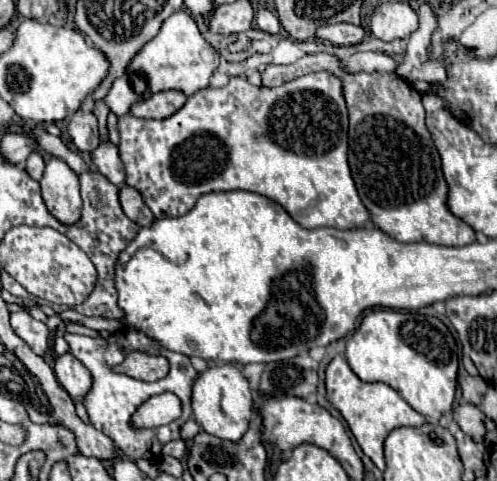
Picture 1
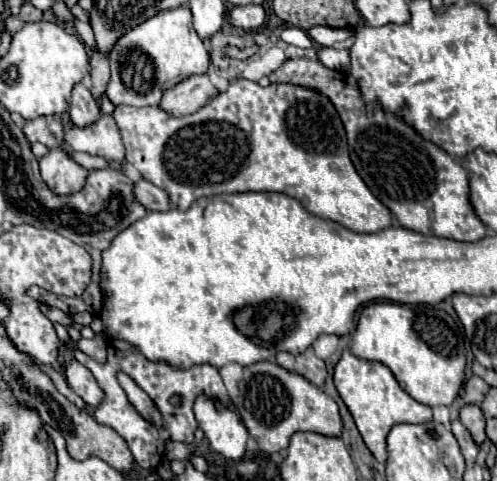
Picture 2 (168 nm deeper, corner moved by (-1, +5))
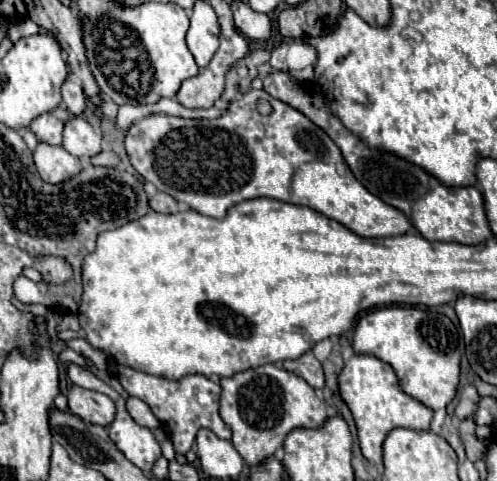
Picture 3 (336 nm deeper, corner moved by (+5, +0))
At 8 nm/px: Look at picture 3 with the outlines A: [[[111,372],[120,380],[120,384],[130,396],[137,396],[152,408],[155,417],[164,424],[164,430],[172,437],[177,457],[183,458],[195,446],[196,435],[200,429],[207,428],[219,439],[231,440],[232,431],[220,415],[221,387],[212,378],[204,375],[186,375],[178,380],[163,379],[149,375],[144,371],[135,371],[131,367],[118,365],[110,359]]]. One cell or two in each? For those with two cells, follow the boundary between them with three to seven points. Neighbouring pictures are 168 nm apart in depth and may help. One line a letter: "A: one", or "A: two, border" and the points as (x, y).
A: one

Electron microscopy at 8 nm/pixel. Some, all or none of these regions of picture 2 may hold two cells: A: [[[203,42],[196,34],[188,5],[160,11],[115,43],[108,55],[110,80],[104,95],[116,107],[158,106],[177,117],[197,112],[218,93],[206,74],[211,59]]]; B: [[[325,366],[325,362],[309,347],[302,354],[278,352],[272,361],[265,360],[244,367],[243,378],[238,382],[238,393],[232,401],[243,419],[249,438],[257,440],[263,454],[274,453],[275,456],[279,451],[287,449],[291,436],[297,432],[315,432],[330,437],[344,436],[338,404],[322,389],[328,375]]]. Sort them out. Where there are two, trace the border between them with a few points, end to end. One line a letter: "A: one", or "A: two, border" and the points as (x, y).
A: two, border (205, 73), (191, 75), (167, 89), (161, 95), (157, 103), (158, 105)
B: two, border (273, 359), (278, 365), (302, 375), (321, 388)

